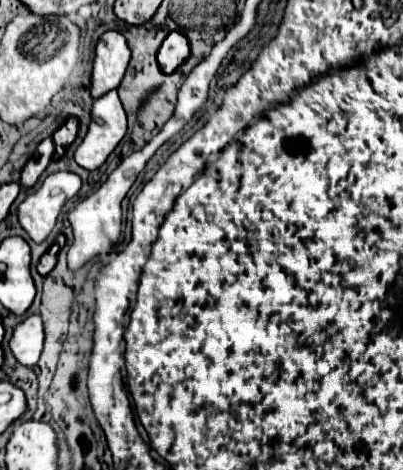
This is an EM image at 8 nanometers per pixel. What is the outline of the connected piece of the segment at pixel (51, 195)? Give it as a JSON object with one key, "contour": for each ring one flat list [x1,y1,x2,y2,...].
{"contour":[[54,172,36,192,26,196,26,200,18,206,18,222,34,242,46,240,62,206,78,194,80,186,80,176,72,172]]}

